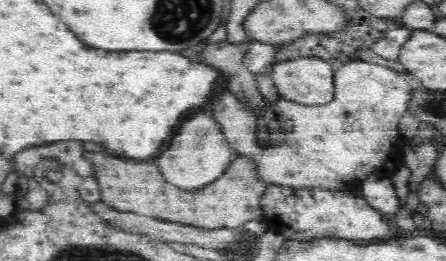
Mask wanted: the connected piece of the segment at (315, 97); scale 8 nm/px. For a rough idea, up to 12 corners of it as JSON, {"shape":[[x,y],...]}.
{"shape":[[297,56],[276,64],[281,98],[322,105],[335,96],[327,60]]}

